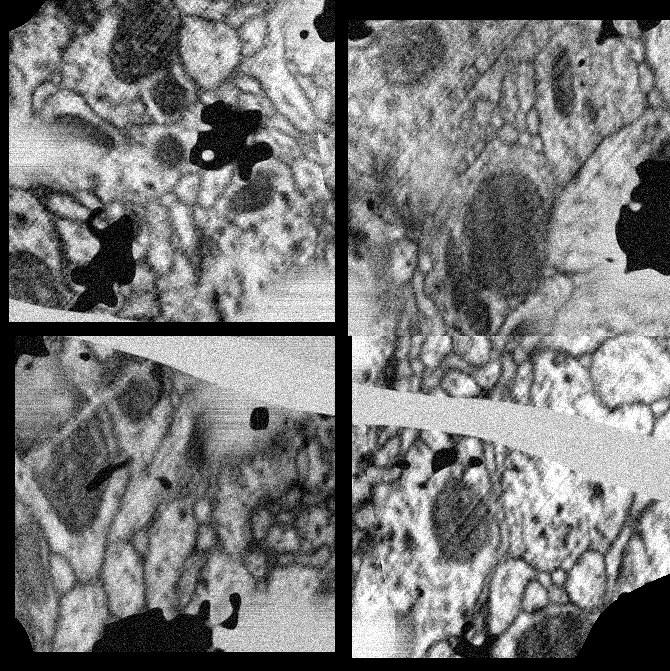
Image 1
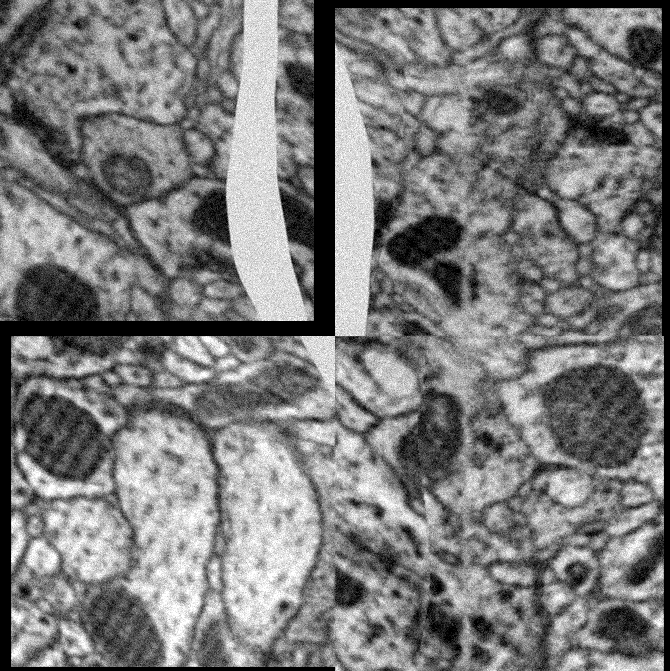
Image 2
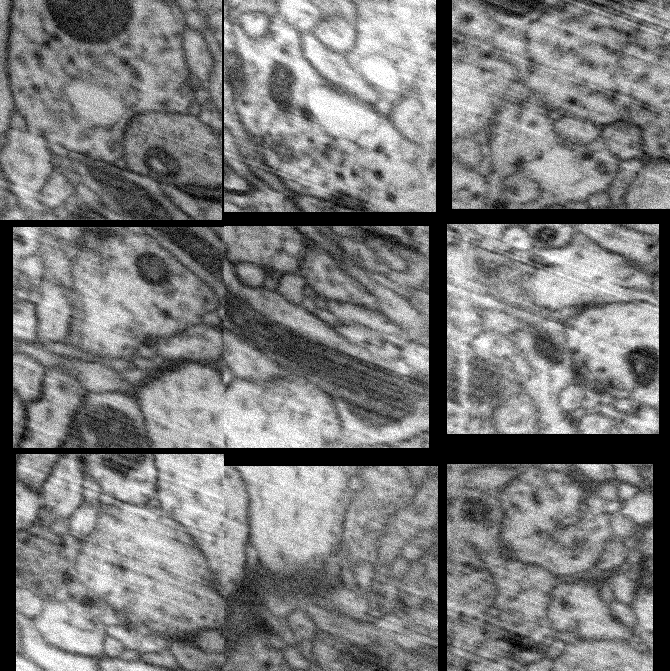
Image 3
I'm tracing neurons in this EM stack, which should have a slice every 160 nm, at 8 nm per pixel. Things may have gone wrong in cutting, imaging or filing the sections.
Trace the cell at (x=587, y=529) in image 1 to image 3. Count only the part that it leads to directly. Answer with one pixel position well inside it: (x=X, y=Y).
(x=115, y=443)

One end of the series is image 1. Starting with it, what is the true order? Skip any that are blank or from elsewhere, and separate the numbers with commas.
1, 2, 3

